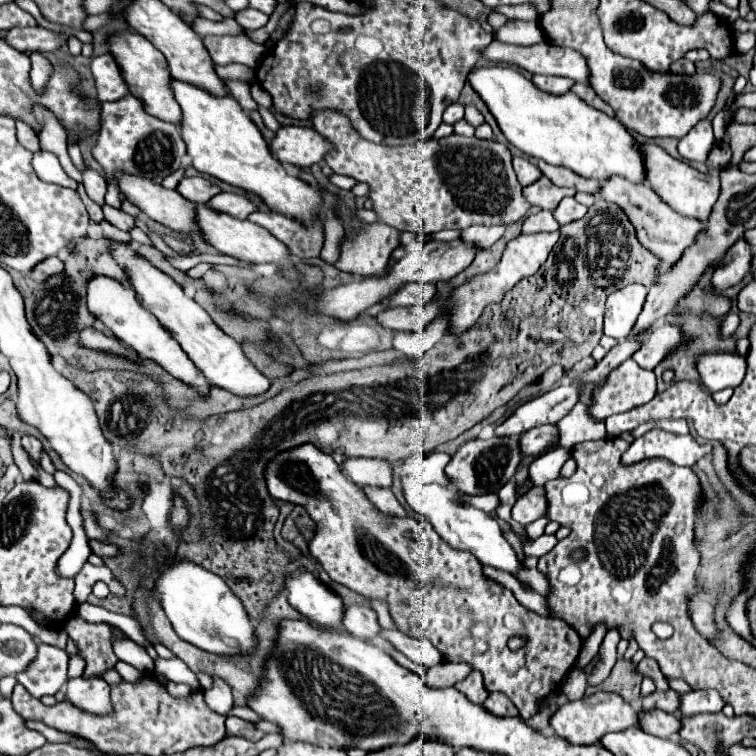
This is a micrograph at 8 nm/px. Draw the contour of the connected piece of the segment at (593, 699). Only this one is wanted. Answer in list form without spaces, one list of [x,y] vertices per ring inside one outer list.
[[[596,692],[592,696],[584,696],[580,700],[566,702],[564,706],[560,706],[552,714],[550,724],[556,730],[556,734],[560,738],[568,740],[570,744],[598,744],[598,740],[604,734],[618,732],[618,730],[626,730],[632,724],[638,724],[638,712],[628,702],[624,702],[618,694]]]

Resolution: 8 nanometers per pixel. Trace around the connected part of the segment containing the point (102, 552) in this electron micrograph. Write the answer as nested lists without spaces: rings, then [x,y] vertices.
[[[90,540],[90,548],[98,556],[116,556],[118,554],[116,546],[110,546],[110,544],[104,544],[104,542],[98,542],[98,540]]]

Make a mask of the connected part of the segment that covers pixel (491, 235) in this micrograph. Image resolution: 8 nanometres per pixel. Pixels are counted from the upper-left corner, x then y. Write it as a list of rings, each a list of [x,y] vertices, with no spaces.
[[[470,226],[460,232],[460,240],[474,244],[478,250],[488,250],[502,234],[504,226]]]

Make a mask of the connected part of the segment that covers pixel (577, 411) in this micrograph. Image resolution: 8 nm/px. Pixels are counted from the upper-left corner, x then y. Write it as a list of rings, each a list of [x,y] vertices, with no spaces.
[[[576,404],[572,408],[572,412],[568,412],[558,424],[558,446],[564,446],[566,450],[570,450],[574,444],[584,442],[584,440],[596,440],[596,438],[604,438],[606,436],[606,428],[604,422],[594,422],[592,416],[586,414],[588,408],[586,404]]]

